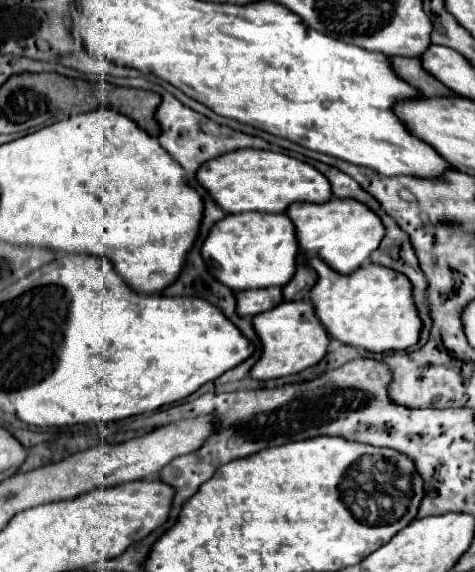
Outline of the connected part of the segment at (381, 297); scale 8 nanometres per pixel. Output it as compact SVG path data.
M307 256L307 266L317 272L317 282L309 292L309 302L315 306L331 340L369 352L405 350L417 344L421 318L411 302L411 282L403 274L367 262L353 274L341 276L323 266L317 256Z

